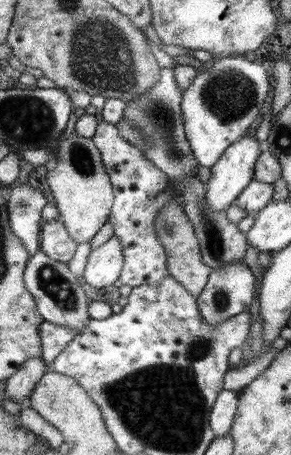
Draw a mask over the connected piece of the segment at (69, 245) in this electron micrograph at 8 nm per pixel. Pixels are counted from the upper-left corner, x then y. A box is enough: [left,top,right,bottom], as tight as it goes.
[40,218,77,263]

